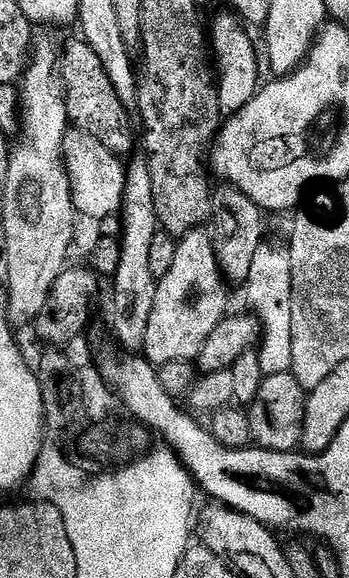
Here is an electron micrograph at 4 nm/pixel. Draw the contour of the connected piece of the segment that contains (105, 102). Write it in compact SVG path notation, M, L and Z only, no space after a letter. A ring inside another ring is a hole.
M75 37L63 44L60 56L60 75L64 78L64 96L68 110L69 124L75 130L86 133L86 137L95 137L100 144L106 145L110 153L126 157L132 149L132 123L128 120L129 108L124 107L120 98L106 77L106 69L98 58L98 53L90 49L82 37Z

